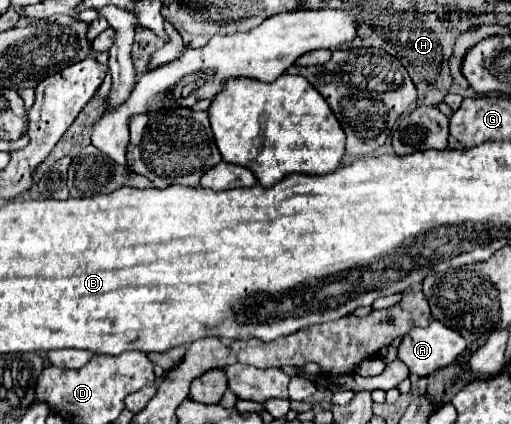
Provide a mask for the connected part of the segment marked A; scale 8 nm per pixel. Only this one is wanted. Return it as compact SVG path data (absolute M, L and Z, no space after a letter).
M432 320L426 328L414 328L402 338L398 358L412 374L428 376L454 362L464 350L466 340L458 332L438 320Z

